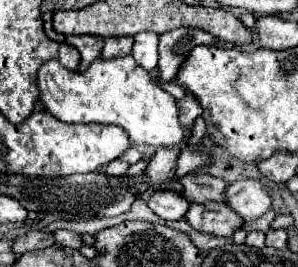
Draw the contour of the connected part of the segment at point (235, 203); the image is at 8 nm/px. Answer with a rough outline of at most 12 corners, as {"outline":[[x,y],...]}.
{"outline":[[235,181],[225,205],[243,221],[255,221],[271,207],[259,181]]}

